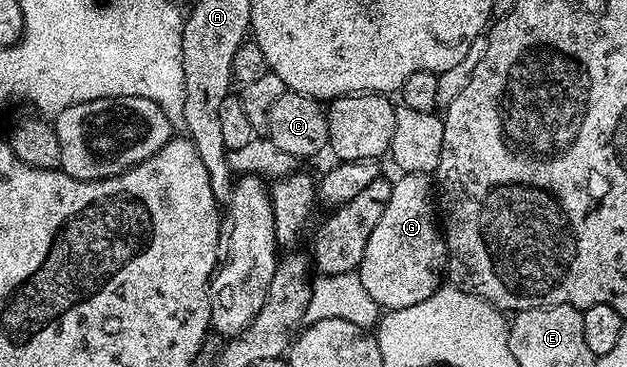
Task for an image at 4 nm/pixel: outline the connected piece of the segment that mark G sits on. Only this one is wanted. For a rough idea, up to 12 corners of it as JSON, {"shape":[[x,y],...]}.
{"shape":[[402,173],[359,275],[386,311],[443,285],[435,182]]}

